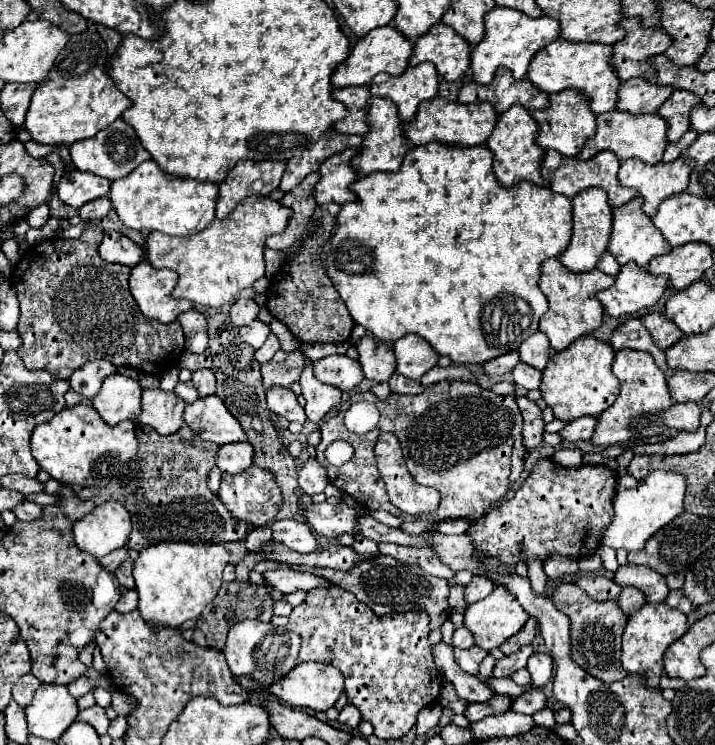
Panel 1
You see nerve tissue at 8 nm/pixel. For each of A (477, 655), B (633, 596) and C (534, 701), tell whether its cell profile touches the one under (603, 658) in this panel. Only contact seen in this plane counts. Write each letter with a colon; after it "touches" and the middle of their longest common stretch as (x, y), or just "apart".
A: apart
B: touches (620, 608)
C: apart

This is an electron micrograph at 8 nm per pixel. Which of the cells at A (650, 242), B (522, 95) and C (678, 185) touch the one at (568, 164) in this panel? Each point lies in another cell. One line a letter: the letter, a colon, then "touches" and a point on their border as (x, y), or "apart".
A: touches (625, 203)
B: apart
C: touches (620, 182)

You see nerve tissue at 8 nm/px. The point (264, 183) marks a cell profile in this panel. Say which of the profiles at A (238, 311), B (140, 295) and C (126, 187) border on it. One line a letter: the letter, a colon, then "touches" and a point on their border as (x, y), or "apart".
A: apart
B: apart
C: touches (216, 200)

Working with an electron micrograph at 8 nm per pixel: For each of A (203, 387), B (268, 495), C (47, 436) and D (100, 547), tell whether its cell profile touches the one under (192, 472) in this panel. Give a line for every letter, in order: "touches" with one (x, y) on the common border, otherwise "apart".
A: apart
B: touches (231, 513)
C: touches (121, 467)
D: touches (126, 511)

